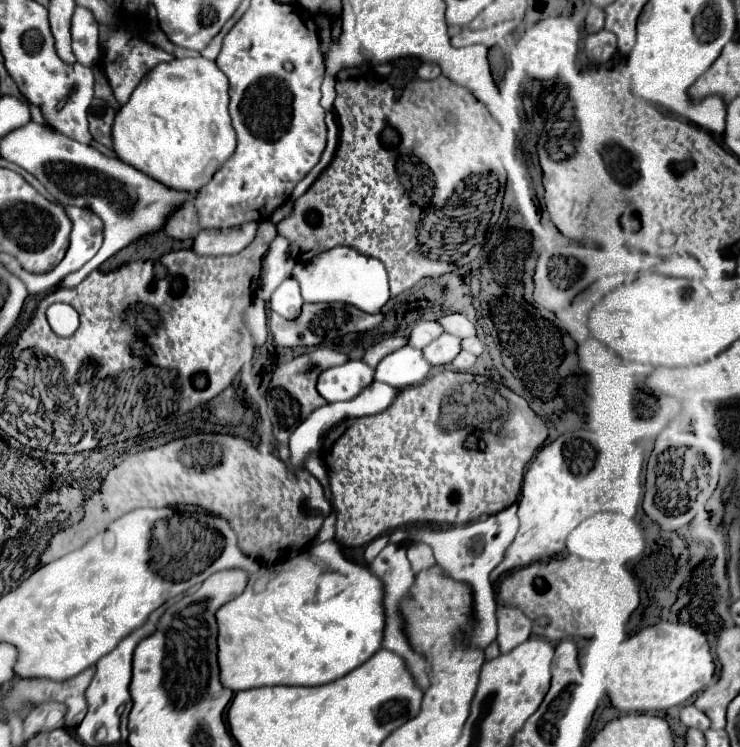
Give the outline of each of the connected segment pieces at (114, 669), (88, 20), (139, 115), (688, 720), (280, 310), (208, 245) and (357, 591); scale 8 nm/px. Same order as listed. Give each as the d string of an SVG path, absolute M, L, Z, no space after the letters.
M168 603L162 605L162 607L158 607L154 613L150 613L148 621L146 621L142 627L134 629L128 637L124 637L124 639L118 643L118 647L116 647L108 657L102 657L102 659L96 663L96 673L94 673L94 677L92 677L92 681L90 681L88 689L86 689L88 715L96 715L96 711L100 711L100 707L104 707L104 711L116 711L116 715L120 715L118 709L130 699L128 685L130 685L130 677L132 677L132 653L134 653L136 645L138 645L144 637L148 637L148 635L154 633L156 623L158 623L158 619L160 619L160 615L164 613L166 607L168 607Z
M76 7L72 17L72 49L82 65L96 65L100 59L98 47L98 27L100 23L94 19L92 11L86 7Z
M188 57L188 59L174 59L170 63L160 63L156 65L142 81L140 85L132 91L130 99L126 105L120 107L120 111L116 113L114 117L114 123L112 123L112 151L118 155L120 161L140 169L142 173L148 173L152 179L164 183L166 187L170 189L178 189L178 191L198 191L200 187L204 187L212 175L226 163L226 159L234 153L236 149L236 135L234 135L234 129L232 129L232 123L230 123L230 115L228 115L228 79L226 75L218 69L218 65L210 59L204 59L204 57Z
M686 705L682 707L680 711L680 721L686 725L686 727L696 727L700 731L706 731L710 727L710 719L700 711L696 709L694 705Z
M292 277L284 279L270 297L270 309L276 311L278 315L282 315L284 319L296 319L296 315L300 315L302 303L304 301L300 297L298 281Z
M258 221L244 223L232 229L202 229L194 239L198 255L232 255L246 249L258 231Z
M334 541L320 543L320 545L312 547L312 551L302 553L302 555L286 561L284 565L272 567L272 569L268 569L264 587L262 587L262 581L264 581L262 569L258 569L256 573L250 575L250 583L244 589L244 593L238 595L236 599L228 601L216 613L218 667L220 667L220 683L224 687L228 687L232 691L244 691L244 689L254 689L254 687L264 687L264 685L324 685L324 683L344 677L346 673L350 673L352 669L362 665L366 659L370 659L380 649L380 631L384 631L384 611L380 607L380 583L376 583L376 579L372 579L372 575L368 575L368 567L362 567L362 565L356 565L356 563L350 563L348 559L344 559L338 543L334 543Z

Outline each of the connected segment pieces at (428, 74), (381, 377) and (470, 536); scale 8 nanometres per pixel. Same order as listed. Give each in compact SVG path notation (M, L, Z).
M422 63L418 67L418 77L424 80L433 80L441 75L441 69L436 64Z
M402 347L386 355L374 369L374 379L382 383L392 383L394 387L410 387L422 383L432 367L424 363L422 351L414 347Z
M518 503L512 504L512 507L484 519L484 521L474 521L468 525L454 525L454 527L444 527L444 529L432 529L432 527L424 527L424 529L412 529L410 537L416 541L424 541L432 547L434 557L438 561L440 567L446 567L444 571L448 575L454 575L454 579L460 579L468 585L472 585L474 589L474 601L480 601L480 615L476 617L476 627L470 633L470 643L484 649L488 647L492 641L496 641L498 635L498 625L496 625L496 599L494 599L494 589L492 583L488 579L488 575L492 573L492 569L496 565L500 565L500 561L504 559L506 549L510 547L510 543L516 537L516 531L519 527L519 519L517 516Z

